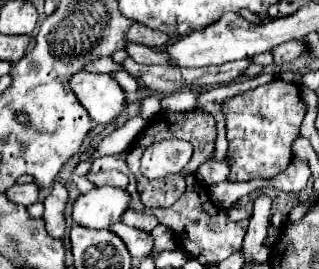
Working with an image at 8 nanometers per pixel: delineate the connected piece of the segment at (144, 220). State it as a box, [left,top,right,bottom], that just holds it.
[120,210,158,232]

